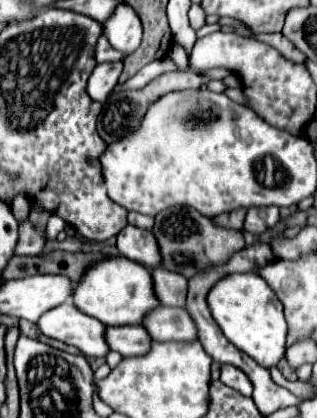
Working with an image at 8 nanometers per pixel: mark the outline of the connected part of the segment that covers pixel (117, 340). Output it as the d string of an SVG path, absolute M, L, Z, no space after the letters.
M109 325L105 327L105 343L111 351L121 353L123 357L135 357L149 351L151 339L141 325Z

